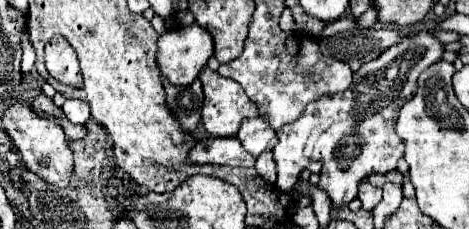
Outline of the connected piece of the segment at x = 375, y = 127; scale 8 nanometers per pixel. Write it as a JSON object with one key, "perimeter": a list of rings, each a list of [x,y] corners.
{"perimeter":[[[412,32],[412,38],[402,38],[400,44],[390,46],[386,52],[382,52],[372,62],[362,64],[358,72],[354,72],[352,86],[334,96],[322,96],[306,106],[302,116],[292,122],[284,124],[278,130],[278,144],[274,146],[274,160],[278,168],[278,180],[276,186],[284,193],[289,193],[300,178],[301,172],[312,160],[322,162],[322,176],[320,176],[320,188],[326,190],[332,198],[334,206],[348,204],[356,198],[360,182],[370,174],[388,174],[390,170],[396,170],[396,162],[404,156],[404,144],[396,136],[394,126],[398,118],[398,110],[402,104],[410,100],[416,92],[416,78],[424,68],[438,62],[444,54],[444,44],[432,34],[432,32]]]}

